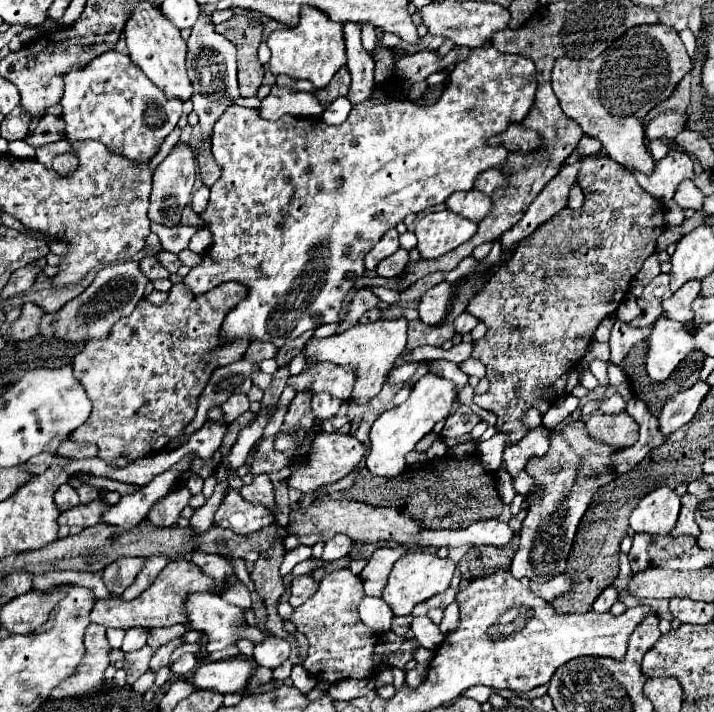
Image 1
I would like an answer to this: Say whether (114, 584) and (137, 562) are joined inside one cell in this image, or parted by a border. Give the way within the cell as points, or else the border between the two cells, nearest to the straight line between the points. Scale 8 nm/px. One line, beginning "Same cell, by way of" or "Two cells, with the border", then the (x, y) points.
Same cell, by way of (127, 574)

